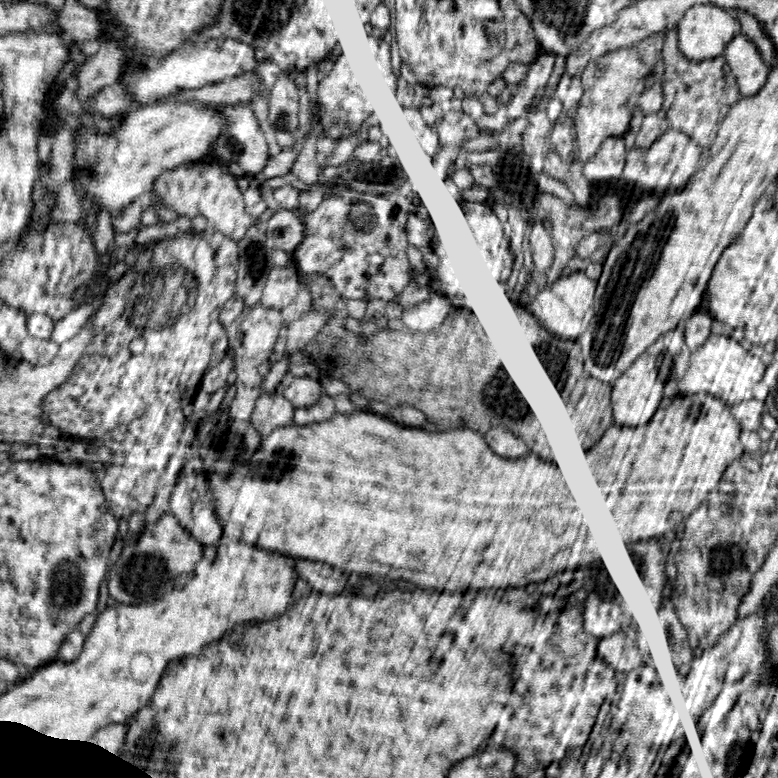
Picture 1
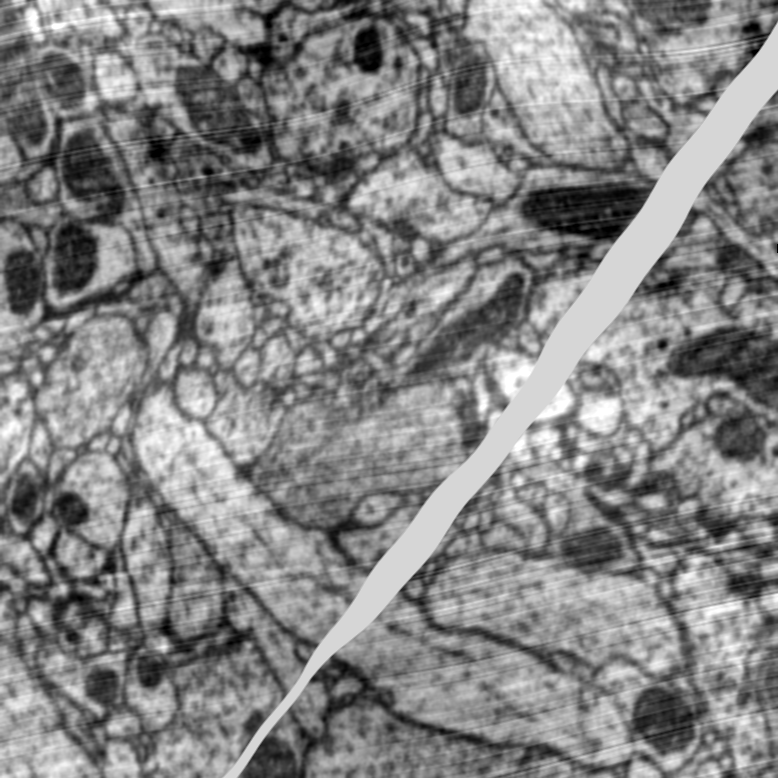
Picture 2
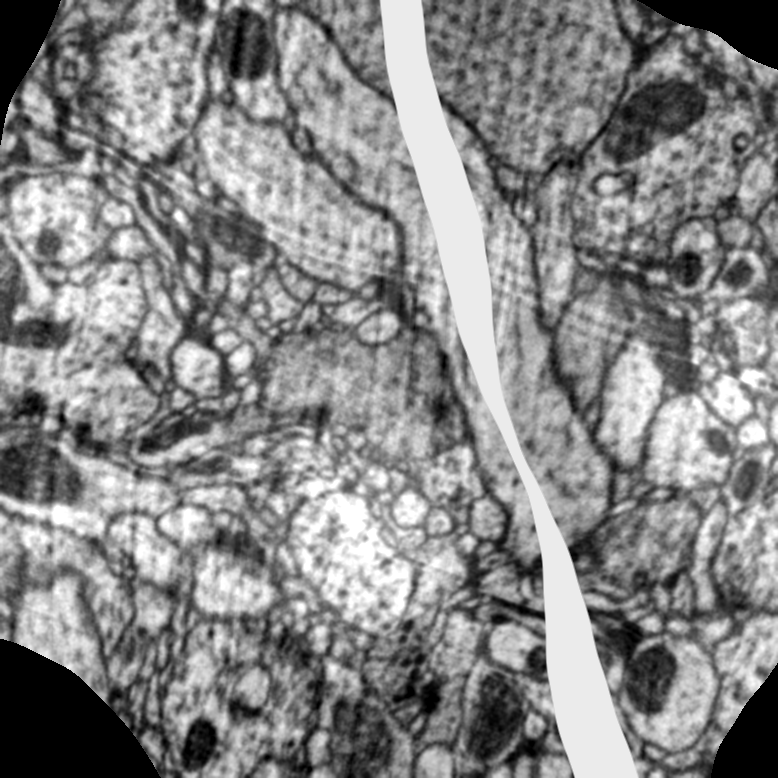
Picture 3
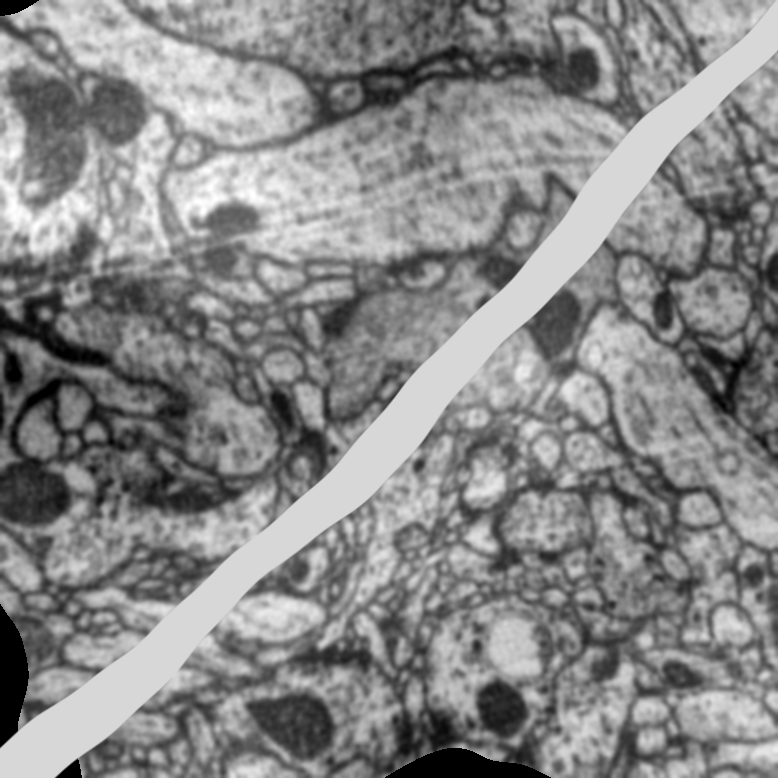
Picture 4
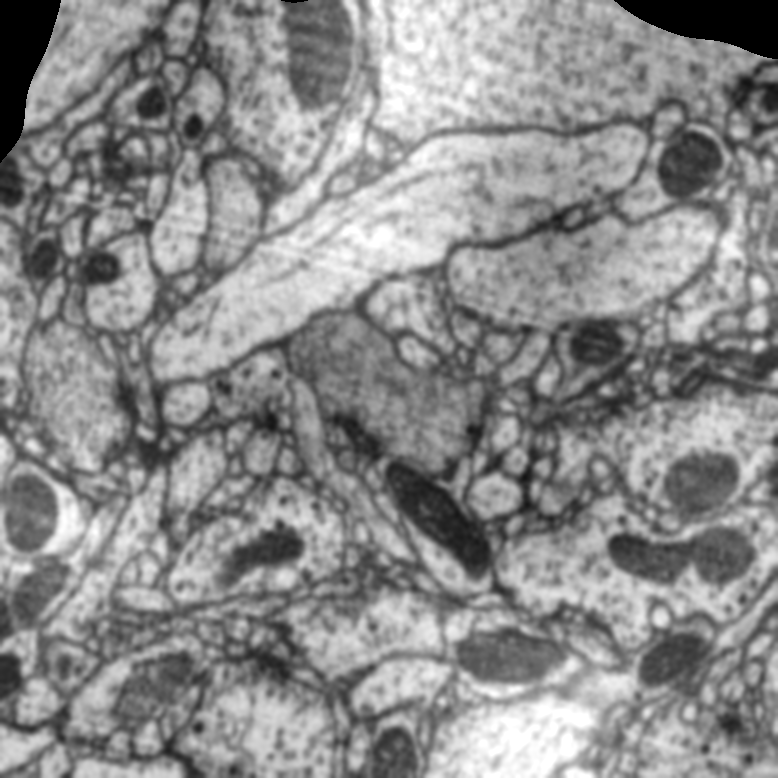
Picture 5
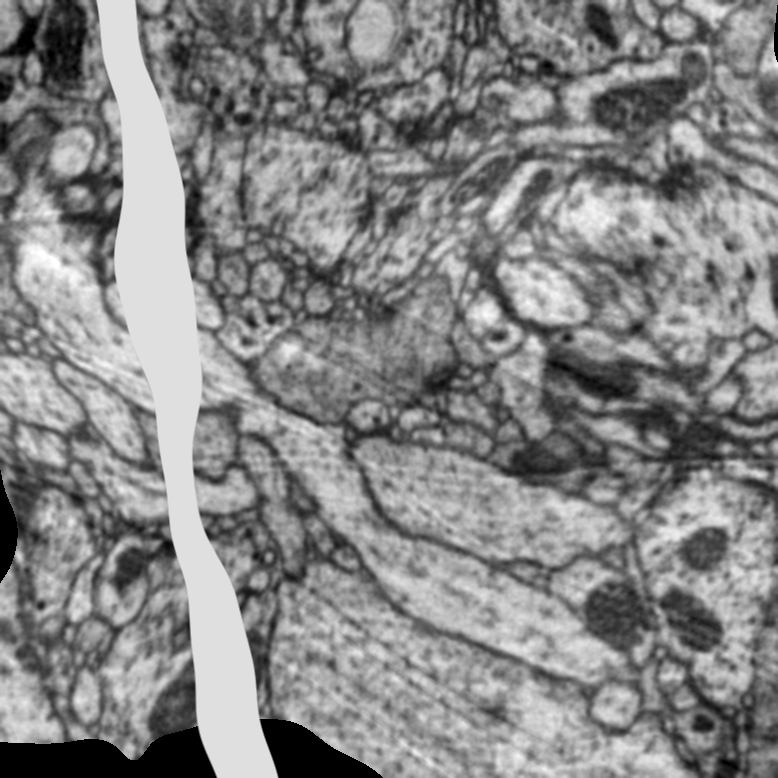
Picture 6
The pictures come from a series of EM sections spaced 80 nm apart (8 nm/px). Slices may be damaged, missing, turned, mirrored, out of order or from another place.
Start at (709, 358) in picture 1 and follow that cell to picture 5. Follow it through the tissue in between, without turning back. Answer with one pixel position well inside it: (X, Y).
(120, 291)

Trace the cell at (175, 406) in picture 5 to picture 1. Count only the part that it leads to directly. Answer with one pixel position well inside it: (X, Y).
(568, 308)

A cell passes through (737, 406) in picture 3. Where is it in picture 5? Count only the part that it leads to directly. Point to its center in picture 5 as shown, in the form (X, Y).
(105, 224)

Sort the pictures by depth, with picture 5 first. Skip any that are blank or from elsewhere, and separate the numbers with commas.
5, 2, 3, 6, 4, 1

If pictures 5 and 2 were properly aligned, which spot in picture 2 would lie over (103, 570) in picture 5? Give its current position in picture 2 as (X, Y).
(158, 217)

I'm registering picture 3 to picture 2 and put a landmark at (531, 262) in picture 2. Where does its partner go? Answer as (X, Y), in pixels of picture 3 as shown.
(135, 452)

